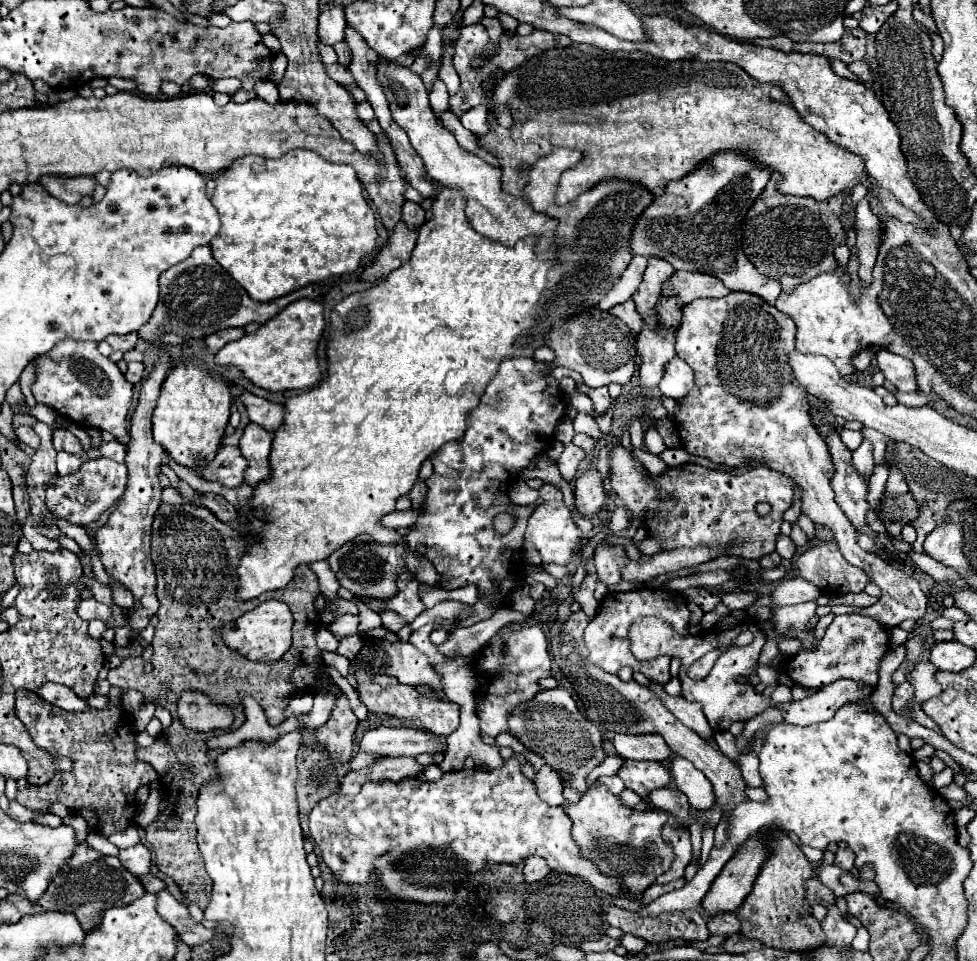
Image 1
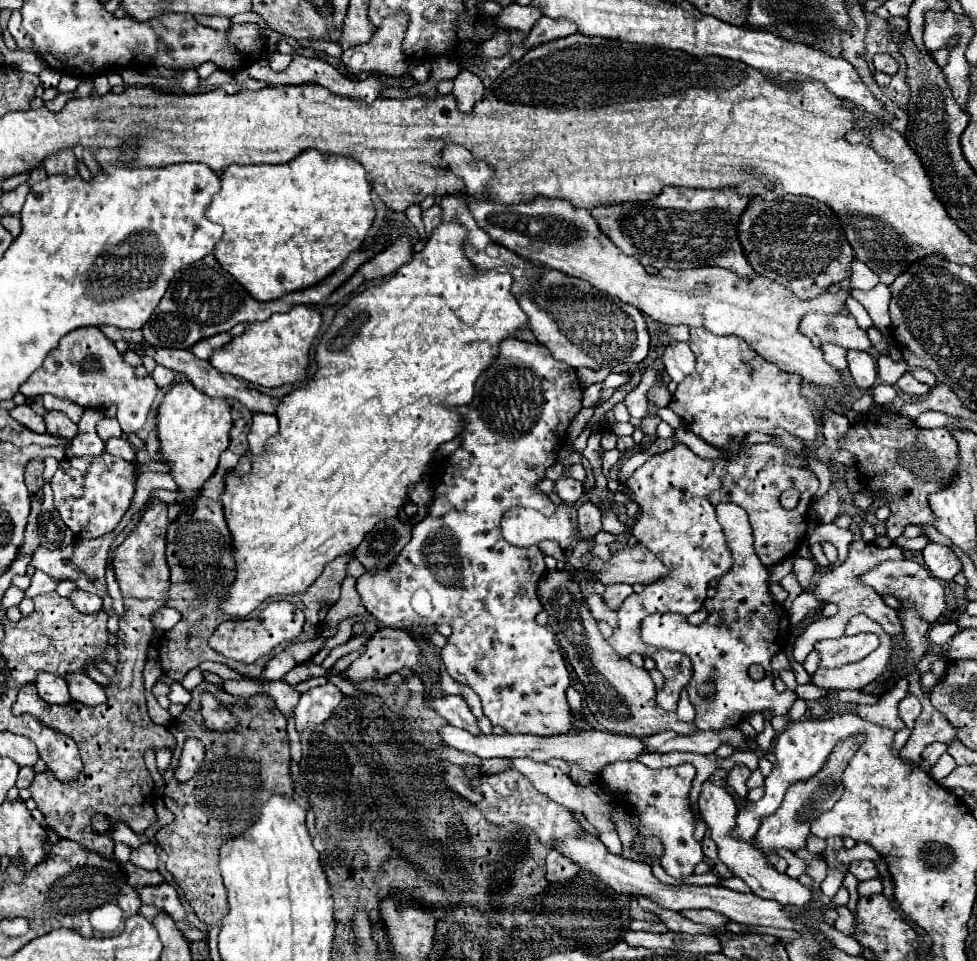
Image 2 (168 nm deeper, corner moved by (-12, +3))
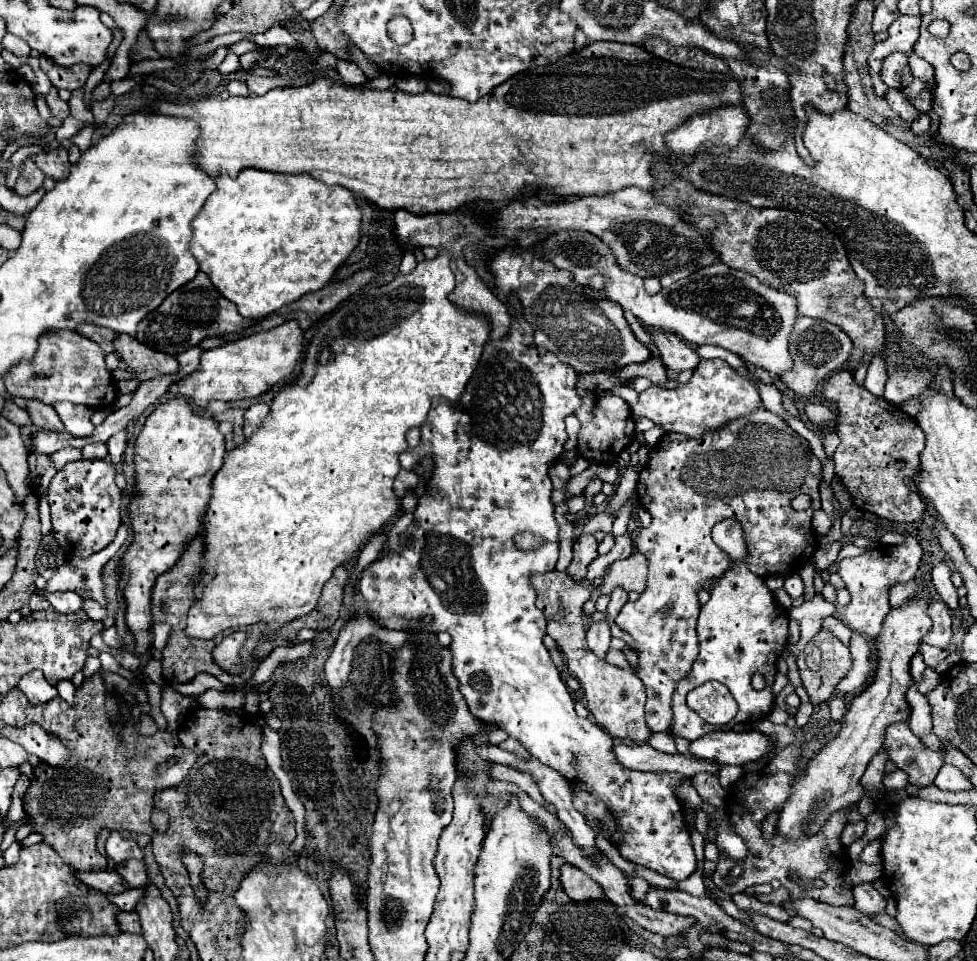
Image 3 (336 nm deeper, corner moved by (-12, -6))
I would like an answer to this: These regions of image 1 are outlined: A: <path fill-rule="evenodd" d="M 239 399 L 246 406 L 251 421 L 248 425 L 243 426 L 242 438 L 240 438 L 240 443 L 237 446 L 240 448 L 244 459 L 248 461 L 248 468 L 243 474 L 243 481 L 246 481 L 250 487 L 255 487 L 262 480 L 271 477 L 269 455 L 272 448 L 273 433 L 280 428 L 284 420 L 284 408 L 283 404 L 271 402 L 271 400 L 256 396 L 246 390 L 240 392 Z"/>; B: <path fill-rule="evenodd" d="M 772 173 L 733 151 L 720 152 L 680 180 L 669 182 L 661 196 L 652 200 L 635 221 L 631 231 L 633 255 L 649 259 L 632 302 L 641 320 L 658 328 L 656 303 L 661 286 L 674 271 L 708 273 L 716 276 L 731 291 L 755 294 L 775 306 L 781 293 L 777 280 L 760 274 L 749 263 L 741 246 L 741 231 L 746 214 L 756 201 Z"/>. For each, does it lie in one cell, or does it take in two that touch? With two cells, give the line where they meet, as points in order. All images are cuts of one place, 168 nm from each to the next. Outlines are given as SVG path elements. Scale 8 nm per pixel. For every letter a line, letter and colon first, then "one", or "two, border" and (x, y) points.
A: two, border (251, 422), (254, 421), (273, 432)
B: two, border (649, 259), (652, 256), (659, 256), (675, 270)

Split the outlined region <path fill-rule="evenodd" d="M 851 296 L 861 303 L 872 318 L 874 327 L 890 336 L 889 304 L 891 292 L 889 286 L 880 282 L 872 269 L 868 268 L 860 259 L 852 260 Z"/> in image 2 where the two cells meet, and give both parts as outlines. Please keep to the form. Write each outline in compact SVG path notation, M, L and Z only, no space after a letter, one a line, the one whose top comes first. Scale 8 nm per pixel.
M860 259L852 260L851 270L852 274L849 278L853 290L870 291L880 282L878 275Z
M879 282L870 291L853 290L851 296L866 308L874 327L884 335L890 336L889 304L891 292L889 286Z

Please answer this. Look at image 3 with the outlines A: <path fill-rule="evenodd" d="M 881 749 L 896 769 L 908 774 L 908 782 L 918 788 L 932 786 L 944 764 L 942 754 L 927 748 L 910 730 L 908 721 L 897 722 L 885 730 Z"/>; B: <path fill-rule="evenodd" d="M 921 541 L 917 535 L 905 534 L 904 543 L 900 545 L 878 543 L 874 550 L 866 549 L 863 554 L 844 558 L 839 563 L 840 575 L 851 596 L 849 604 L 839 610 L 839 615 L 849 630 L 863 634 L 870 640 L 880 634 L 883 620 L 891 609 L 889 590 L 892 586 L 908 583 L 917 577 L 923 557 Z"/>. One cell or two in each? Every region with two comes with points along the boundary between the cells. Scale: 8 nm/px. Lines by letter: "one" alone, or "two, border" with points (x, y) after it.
A: one
B: one

